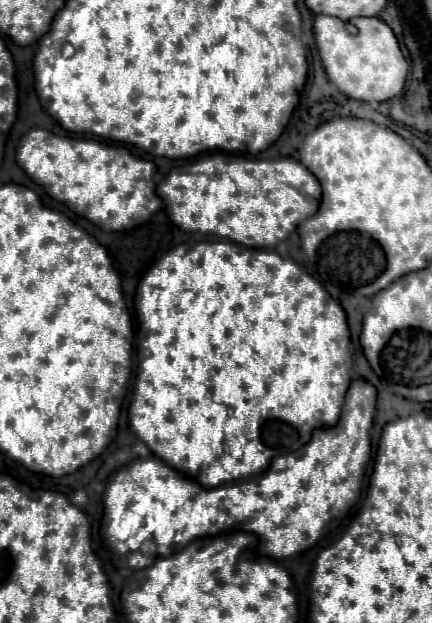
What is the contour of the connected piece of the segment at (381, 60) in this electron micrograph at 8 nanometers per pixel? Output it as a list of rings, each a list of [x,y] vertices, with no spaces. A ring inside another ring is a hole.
[[[315,16],[313,22],[315,30],[315,44],[319,48],[319,56],[323,62],[323,68],[327,72],[329,82],[333,82],[343,94],[347,94],[353,100],[363,100],[363,102],[385,102],[397,94],[401,94],[407,78],[407,60],[403,58],[399,50],[399,42],[393,34],[393,30],[379,18],[355,18],[355,20],[339,20],[333,16]]]

